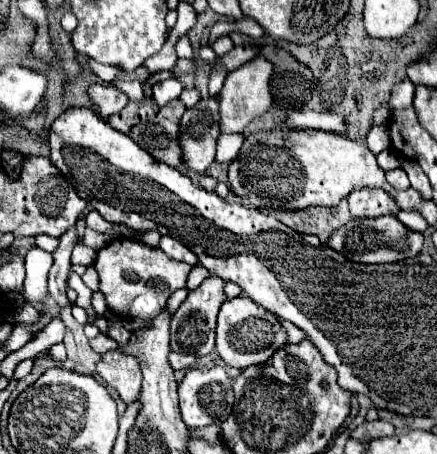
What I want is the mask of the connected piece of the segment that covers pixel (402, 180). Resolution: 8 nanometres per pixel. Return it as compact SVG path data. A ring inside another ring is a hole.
M403 168L389 170L389 172L387 172L387 180L389 180L389 184L391 184L393 188L397 188L397 190L407 190L407 188L411 186L411 184L409 184L409 178L407 178L407 174L405 174Z

